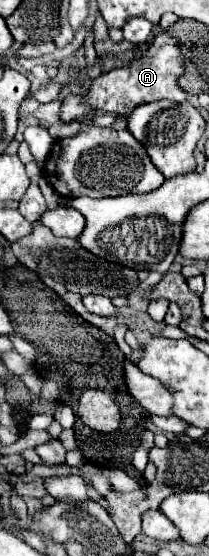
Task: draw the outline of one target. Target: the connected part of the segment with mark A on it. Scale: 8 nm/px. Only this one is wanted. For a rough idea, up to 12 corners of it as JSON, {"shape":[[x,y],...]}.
{"shape":[[162,31],[130,65],[68,95],[60,119],[92,109],[126,115],[140,103],[186,93],[184,57]]}

